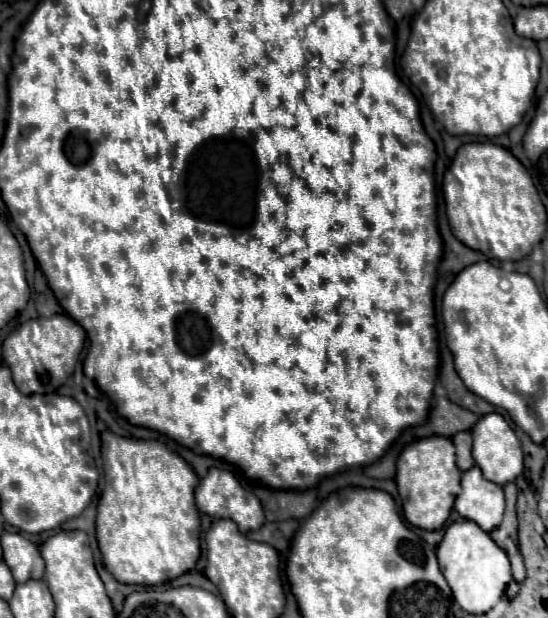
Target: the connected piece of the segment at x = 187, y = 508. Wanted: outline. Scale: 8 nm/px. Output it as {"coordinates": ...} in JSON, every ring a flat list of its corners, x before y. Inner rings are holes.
{"coordinates":[[113,432,101,434,101,460,105,487,98,496,95,522,99,550,113,578,123,584,157,586,191,572,201,556,201,522,195,506,195,486,199,478,195,470,163,442,127,438]]}

